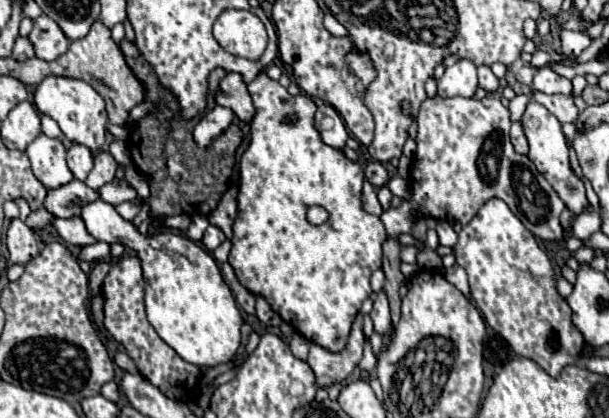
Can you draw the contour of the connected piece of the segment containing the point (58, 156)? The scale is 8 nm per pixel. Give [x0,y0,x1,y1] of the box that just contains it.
[25,134,73,188]

